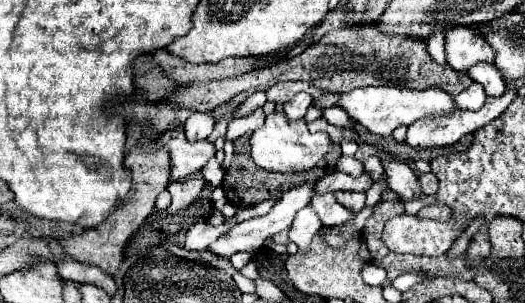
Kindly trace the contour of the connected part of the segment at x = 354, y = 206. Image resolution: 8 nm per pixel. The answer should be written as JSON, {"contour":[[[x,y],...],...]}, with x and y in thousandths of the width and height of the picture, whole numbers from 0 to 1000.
{"contour":[[[644,634],[636,647],[640,647],[644,673],[651,673],[655,686],[663,686],[670,700],[682,700],[693,686],[693,660],[697,660],[693,634]]]}

